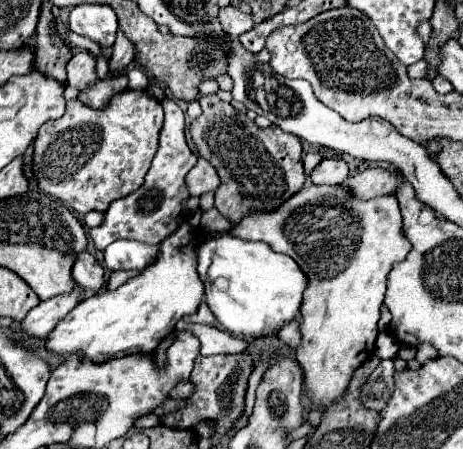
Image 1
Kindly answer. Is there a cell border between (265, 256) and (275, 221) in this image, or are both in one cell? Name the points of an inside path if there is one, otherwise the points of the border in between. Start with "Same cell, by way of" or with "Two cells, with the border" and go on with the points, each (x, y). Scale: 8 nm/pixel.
Two cells, with the border (228, 233), (234, 238), (240, 238), (240, 240), (264, 241), (276, 252), (291, 256), (300, 265), (309, 282), (303, 297), (300, 320)

